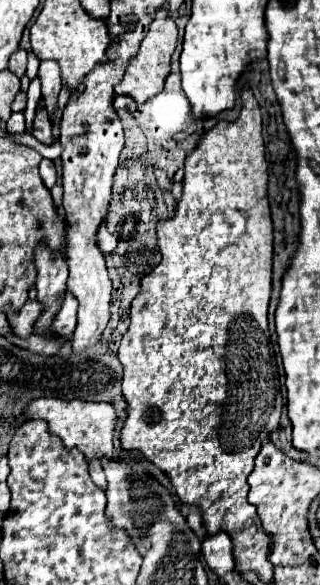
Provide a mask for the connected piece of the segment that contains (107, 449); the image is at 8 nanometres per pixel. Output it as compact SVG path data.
M32 400L22 420L46 420L50 432L62 438L66 448L78 448L86 460L112 458L112 436L116 428L116 410L108 402L82 402L82 400Z

